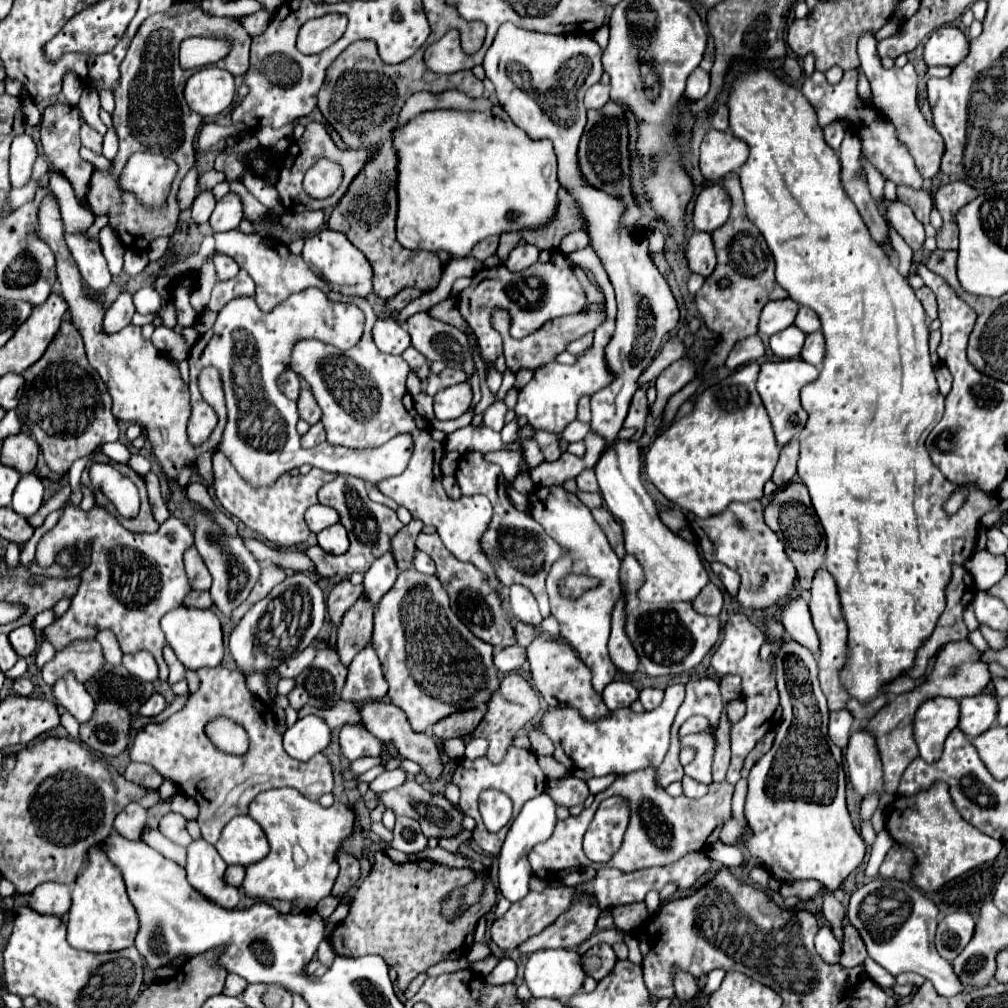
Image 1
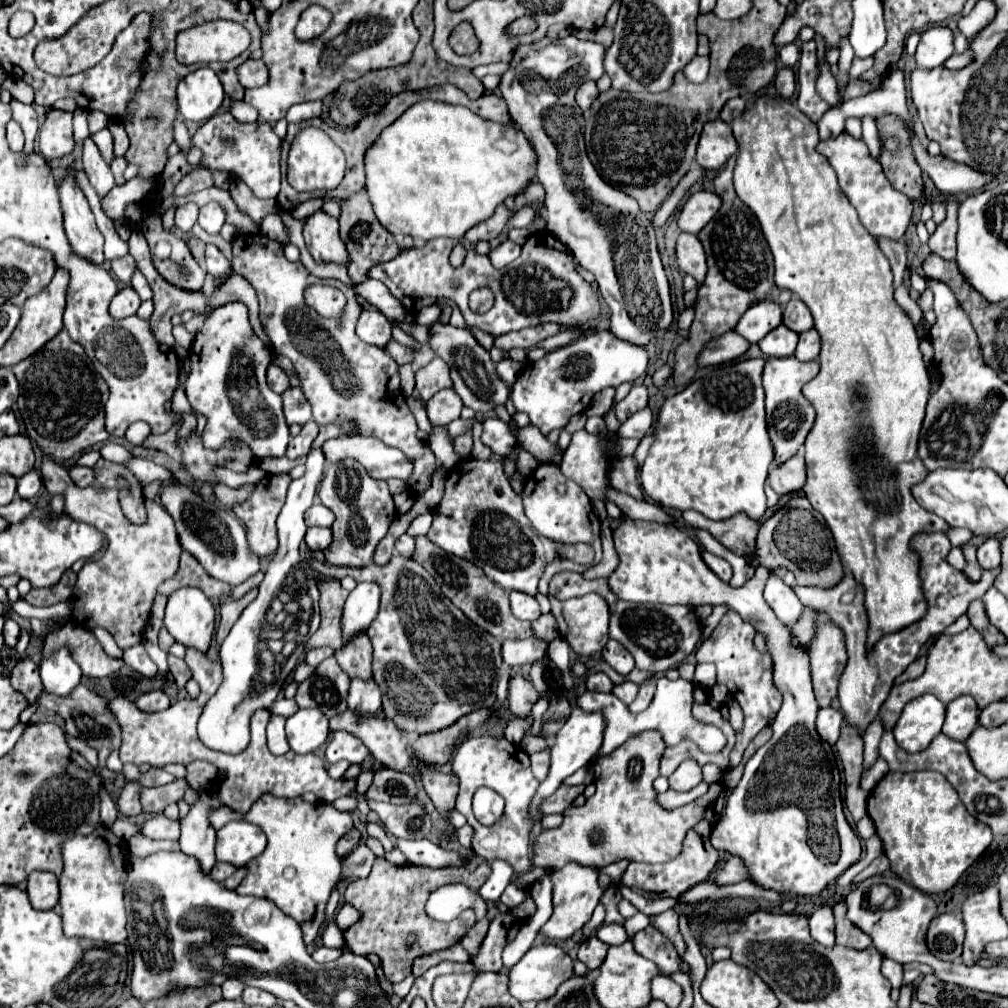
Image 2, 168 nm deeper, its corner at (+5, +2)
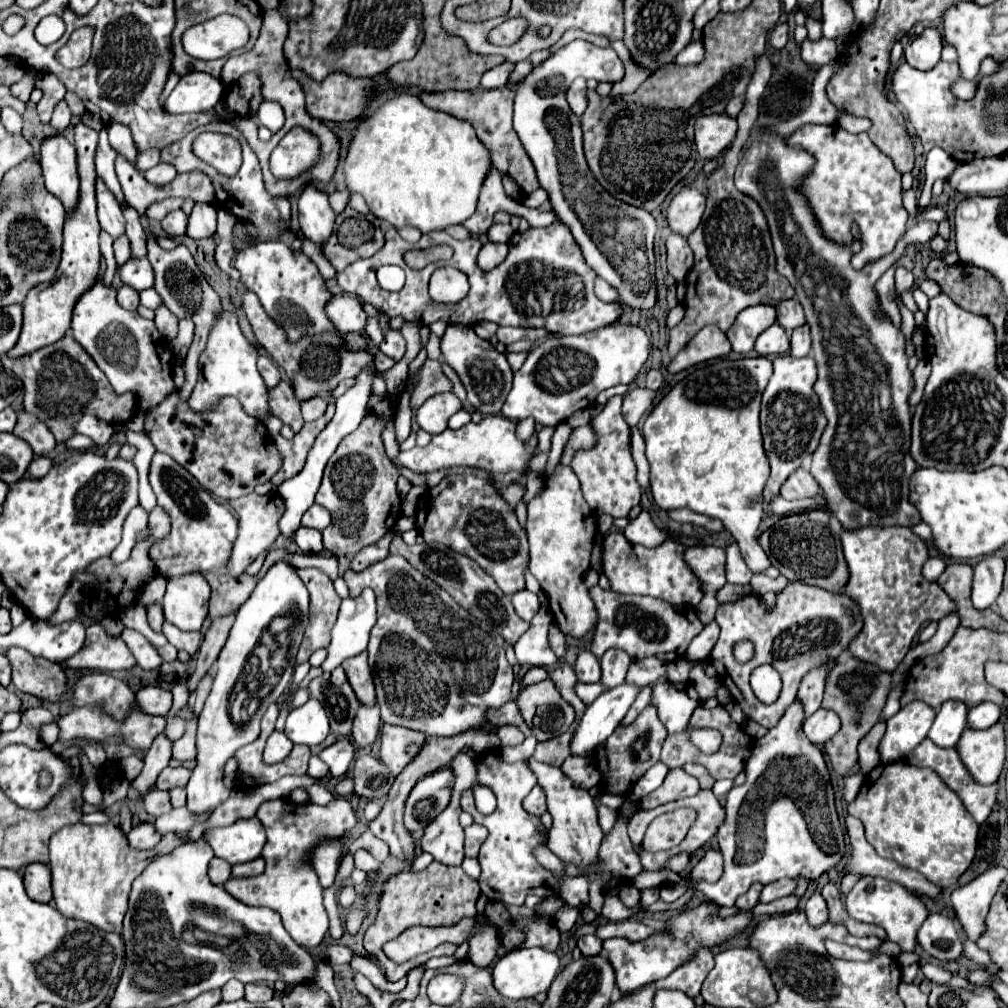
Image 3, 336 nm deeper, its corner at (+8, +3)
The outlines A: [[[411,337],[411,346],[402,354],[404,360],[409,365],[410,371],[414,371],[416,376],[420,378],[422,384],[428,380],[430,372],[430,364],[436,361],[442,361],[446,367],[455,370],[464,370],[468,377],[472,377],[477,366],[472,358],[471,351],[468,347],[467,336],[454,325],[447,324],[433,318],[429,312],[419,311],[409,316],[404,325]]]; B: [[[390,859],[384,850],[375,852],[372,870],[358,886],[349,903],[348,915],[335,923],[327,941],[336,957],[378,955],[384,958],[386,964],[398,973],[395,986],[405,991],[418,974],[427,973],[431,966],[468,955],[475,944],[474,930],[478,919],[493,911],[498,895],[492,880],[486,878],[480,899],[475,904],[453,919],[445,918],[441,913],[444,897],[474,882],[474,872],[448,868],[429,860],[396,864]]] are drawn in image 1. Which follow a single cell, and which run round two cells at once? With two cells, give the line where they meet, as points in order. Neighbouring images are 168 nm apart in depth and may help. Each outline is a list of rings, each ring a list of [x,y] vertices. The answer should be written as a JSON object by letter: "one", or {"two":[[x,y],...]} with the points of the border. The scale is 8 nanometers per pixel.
{"A":{"two":[[411,345],[421,353],[430,363]]},"B":"one"}

